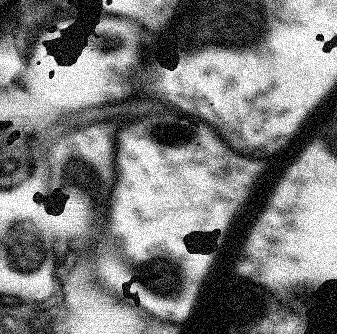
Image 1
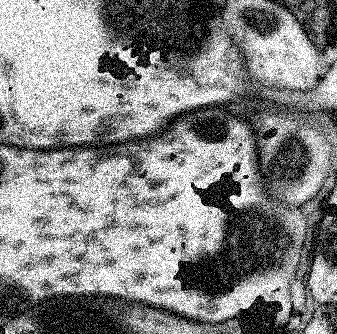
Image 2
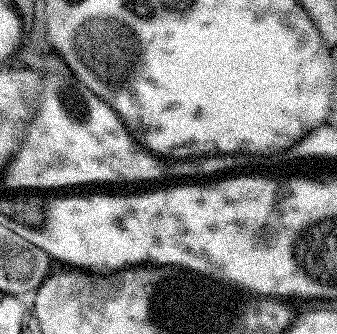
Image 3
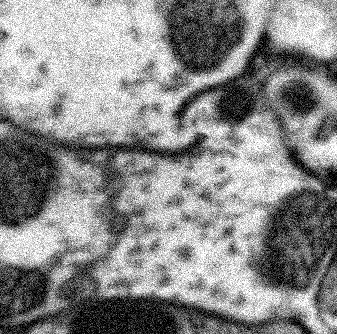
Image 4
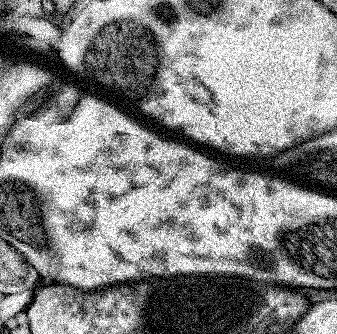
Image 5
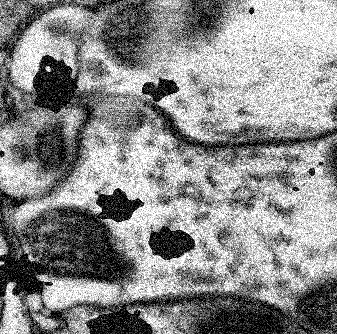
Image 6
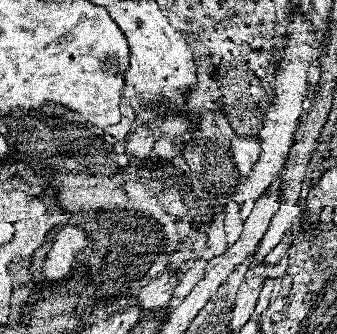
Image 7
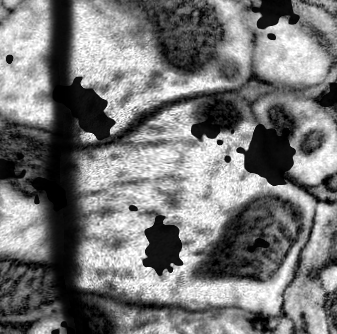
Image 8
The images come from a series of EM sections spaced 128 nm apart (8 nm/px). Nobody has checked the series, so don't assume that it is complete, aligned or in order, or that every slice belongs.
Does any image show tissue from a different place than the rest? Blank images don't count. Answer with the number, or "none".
7

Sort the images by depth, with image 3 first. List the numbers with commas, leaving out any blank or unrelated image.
3, 5, 4, 8, 6, 2, 1

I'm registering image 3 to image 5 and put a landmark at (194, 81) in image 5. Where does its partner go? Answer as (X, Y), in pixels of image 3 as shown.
(179, 84)

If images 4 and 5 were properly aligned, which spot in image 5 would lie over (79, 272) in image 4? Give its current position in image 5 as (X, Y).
(258, 240)

